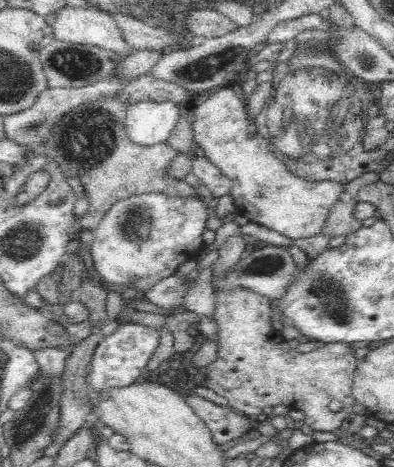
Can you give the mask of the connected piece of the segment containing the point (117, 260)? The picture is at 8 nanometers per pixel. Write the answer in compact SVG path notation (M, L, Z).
M143 193L117 201L93 231L91 244L93 275L106 288L129 287L130 292L139 295L157 281L174 274L182 262L194 259L204 246L202 235L206 231L209 210L199 196L170 196L166 193Z

